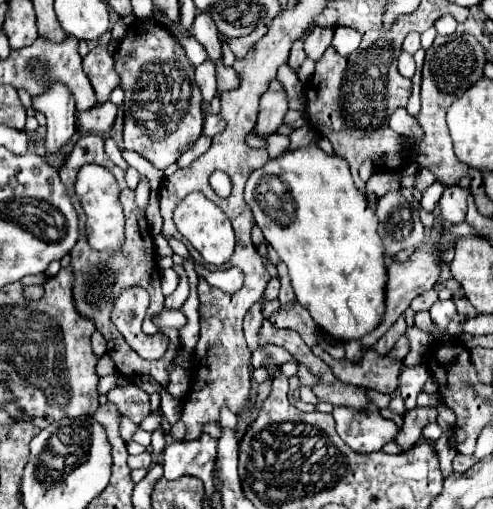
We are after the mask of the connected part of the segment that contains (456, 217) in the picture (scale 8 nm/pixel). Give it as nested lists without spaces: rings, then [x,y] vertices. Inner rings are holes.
[[[448,185],[440,197],[442,217],[452,223],[462,223],[466,217],[466,201],[470,197],[470,189],[462,185]]]

